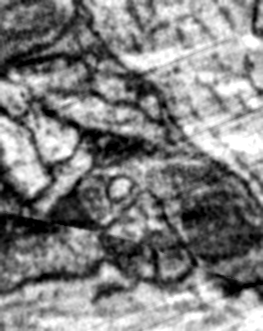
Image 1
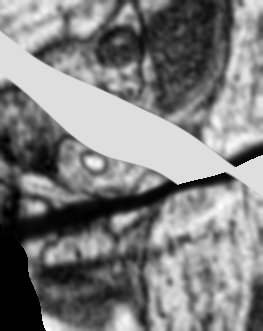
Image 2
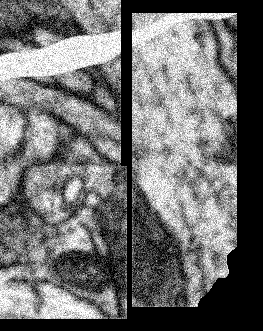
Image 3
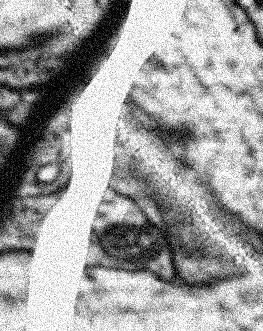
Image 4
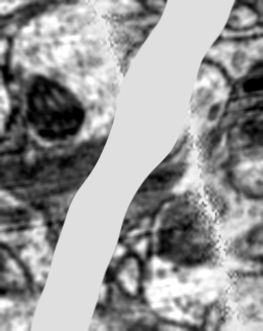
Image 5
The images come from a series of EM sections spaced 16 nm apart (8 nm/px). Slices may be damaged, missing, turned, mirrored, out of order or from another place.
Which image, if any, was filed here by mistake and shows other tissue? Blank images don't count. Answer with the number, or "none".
5

